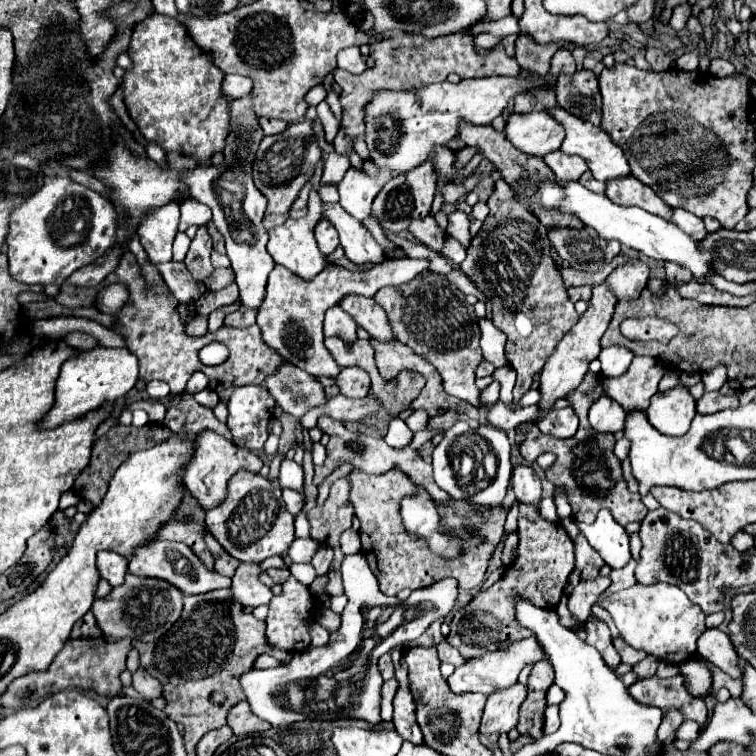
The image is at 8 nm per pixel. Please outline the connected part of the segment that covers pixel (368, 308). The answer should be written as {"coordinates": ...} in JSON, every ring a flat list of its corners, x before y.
{"coordinates":[[344,296,338,306,348,312,358,326,362,326,370,336,378,340,392,340,394,334,390,330,386,312,374,302,374,298,364,296]]}

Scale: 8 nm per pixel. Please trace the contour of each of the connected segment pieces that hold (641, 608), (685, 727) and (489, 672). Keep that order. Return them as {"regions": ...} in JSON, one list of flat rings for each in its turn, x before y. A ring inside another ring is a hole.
{"regions":[[[634,584,632,588,610,594,602,600,602,606,610,612,616,626,623,631,620,633,627,644,636,650,644,650,650,656,660,660,670,658,666,654,676,656,676,664,688,660,696,652,696,640,706,630,704,612,688,600,688,596,674,584]],[[686,720,686,722,682,722,682,724,680,724,680,728,676,730,676,738,678,738,678,740,688,740,688,742,690,742,690,740,698,734,698,730,700,730,700,726,698,726,698,724,694,724,694,722,688,722,688,720]],[[532,636,532,638,520,640,516,644,510,644,508,650,496,650,496,652,488,652,482,658,468,660,464,666,460,666,460,668,454,670,454,674,448,678,448,684,450,684,450,688,456,694,462,694,462,692,482,692,482,694,490,694,490,692,494,692,498,688,512,686,518,680,518,674,524,668,524,664,536,664,542,658,546,658,546,656,544,656,542,648,538,646,538,640]]]}

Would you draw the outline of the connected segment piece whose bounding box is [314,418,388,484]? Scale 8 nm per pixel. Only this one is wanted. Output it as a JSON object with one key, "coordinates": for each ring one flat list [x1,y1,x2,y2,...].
{"coordinates":[[318,420,318,426,330,434,326,446,328,458,322,466,314,468,314,484,326,478,342,462,352,462,354,468,360,468,366,474,384,474,388,472,388,446,380,436,364,436,346,430,340,422]]}

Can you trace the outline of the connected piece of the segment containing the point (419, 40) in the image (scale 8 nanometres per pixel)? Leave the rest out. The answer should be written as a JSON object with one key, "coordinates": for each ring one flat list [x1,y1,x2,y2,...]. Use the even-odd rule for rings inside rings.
{"coordinates":[[388,30,382,34,382,42,370,44,370,54,374,56,374,66,366,70,364,74,352,76,344,70,334,72,336,84,342,88,342,130,346,138,352,136,364,136,364,104,370,98,370,92,380,88,390,90,414,90,414,86,426,86,432,82,444,82,450,73,460,74,462,78,482,78,482,76,506,76,516,77,518,75,518,62,506,56,504,46,496,44,494,48,486,52,476,52,472,44,472,34,468,32,456,32,450,36,438,36,438,38,426,38,422,34,408,34,398,30]]}

